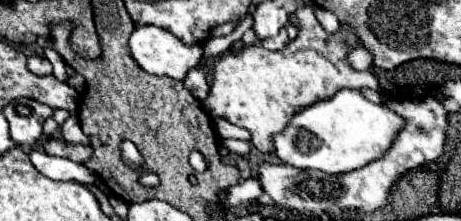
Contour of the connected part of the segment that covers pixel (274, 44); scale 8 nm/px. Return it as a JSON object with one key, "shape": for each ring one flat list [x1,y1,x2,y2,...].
{"shape":[[280,29,278,37,264,39,264,41,260,41,260,43,262,43,262,47,264,47,264,49,270,49,270,51,280,51,280,49,284,49,284,47,286,47,286,43,288,43,288,41,290,41,290,39,288,39,286,29]]}

